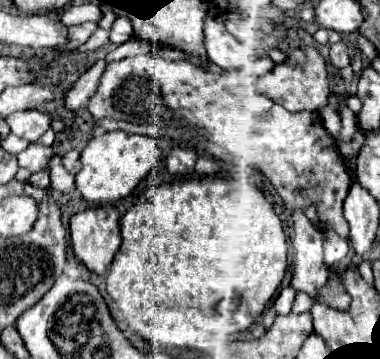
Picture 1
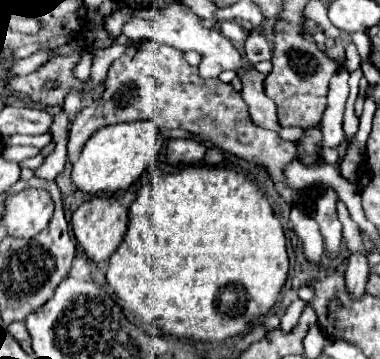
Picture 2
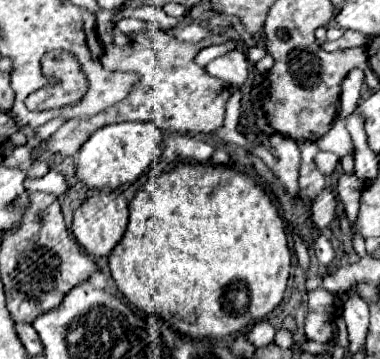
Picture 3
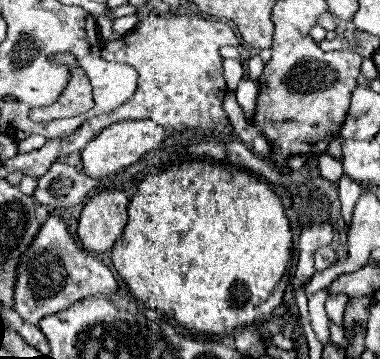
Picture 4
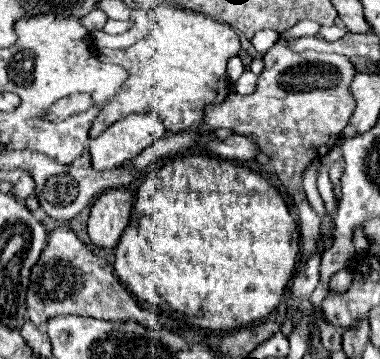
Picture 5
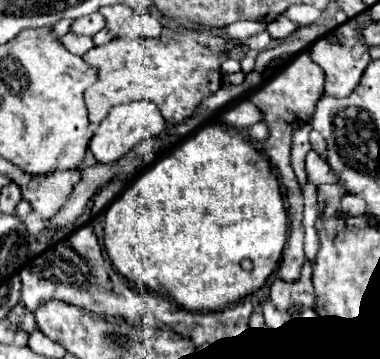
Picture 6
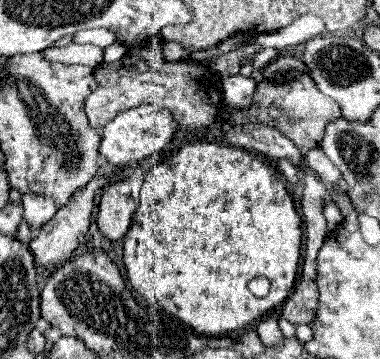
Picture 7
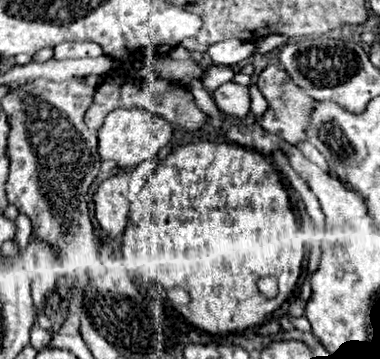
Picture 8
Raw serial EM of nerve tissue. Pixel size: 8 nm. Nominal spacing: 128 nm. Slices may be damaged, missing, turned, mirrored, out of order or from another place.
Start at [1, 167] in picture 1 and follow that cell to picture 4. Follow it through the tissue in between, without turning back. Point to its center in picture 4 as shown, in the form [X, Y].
[9, 222]

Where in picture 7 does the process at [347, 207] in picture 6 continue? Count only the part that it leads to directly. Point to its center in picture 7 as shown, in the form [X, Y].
[372, 232]

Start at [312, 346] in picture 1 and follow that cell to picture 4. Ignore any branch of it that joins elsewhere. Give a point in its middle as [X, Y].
[317, 306]

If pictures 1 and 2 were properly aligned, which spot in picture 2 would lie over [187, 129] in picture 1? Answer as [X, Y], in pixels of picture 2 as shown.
[187, 124]

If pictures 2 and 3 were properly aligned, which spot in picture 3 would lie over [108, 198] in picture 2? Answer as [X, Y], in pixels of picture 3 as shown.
[108, 198]

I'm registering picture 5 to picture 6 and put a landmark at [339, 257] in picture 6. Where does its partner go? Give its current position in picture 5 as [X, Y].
[353, 288]

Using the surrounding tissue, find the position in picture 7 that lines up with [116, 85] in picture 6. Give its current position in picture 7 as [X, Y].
[125, 92]

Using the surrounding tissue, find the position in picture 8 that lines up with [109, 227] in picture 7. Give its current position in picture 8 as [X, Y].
[105, 228]

